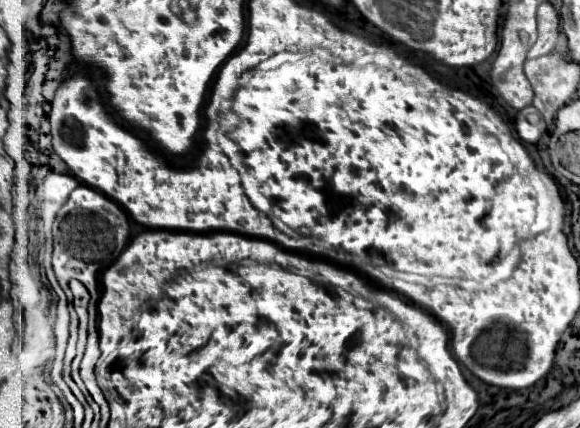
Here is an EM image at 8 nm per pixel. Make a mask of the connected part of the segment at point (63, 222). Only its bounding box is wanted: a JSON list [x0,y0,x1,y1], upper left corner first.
[52,185,130,309]

